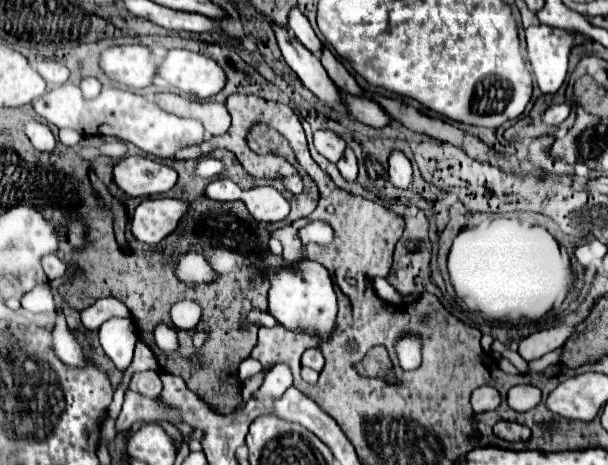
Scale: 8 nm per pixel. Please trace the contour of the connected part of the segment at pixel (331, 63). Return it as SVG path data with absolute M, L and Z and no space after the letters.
M324 48L320 62L322 62L322 66L326 68L328 76L334 80L334 84L336 84L338 88L342 88L342 92L350 92L352 96L362 96L362 94L364 94L364 92L360 90L360 86L356 84L354 76L342 66L342 62L338 62L338 60L334 58L334 54L332 54L328 48Z

